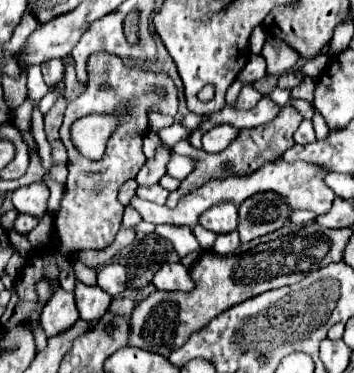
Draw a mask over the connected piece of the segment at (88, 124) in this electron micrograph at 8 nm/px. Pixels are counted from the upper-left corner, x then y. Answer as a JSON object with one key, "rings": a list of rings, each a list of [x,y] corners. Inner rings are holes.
{"rings":[[[92,113],[78,119],[70,127],[70,139],[74,147],[92,160],[99,160],[106,151],[106,144],[118,125],[114,115]],[[84,147],[84,149],[82,149]]]}

